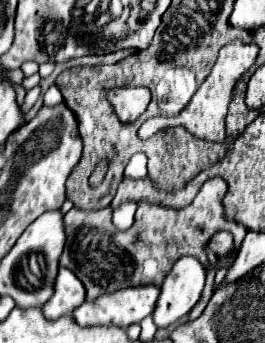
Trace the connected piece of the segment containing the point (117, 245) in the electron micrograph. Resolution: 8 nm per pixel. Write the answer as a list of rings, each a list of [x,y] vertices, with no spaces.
[[[211,179],[201,187],[201,193],[193,199],[191,205],[183,209],[167,209],[151,205],[149,201],[137,203],[135,223],[129,231],[117,231],[109,217],[109,207],[101,211],[77,211],[71,209],[65,215],[65,233],[67,245],[59,261],[61,267],[71,269],[85,285],[87,299],[97,299],[103,293],[111,293],[135,285],[161,285],[173,263],[183,255],[195,255],[207,267],[205,247],[211,237],[219,231],[229,231],[239,249],[247,229],[237,221],[229,221],[223,209],[227,185],[223,179]]]

